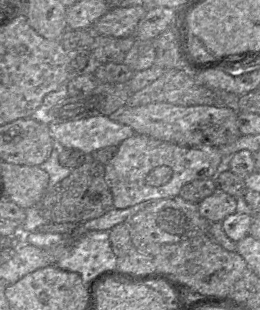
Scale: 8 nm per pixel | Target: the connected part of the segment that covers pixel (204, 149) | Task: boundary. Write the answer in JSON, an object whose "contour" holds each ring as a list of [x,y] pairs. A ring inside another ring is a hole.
{"contour":[[[134,134],[119,144],[115,156],[104,166],[113,207],[126,209],[147,200],[176,197],[187,183],[214,178],[224,167],[224,155],[215,146],[184,147],[147,135]]]}

